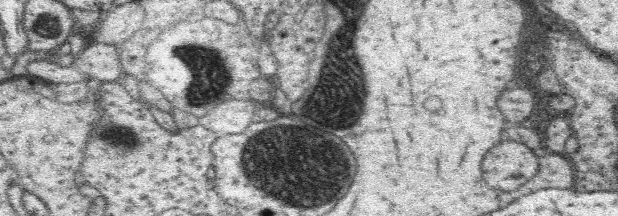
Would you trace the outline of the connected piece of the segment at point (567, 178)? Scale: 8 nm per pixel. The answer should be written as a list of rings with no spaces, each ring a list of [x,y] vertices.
[[[550,152],[546,155],[547,157],[539,156],[539,173],[521,187],[523,195],[537,189],[569,189],[573,185],[573,169],[566,155]]]

